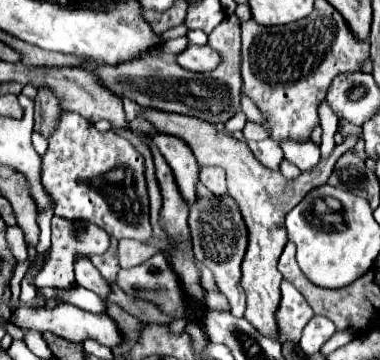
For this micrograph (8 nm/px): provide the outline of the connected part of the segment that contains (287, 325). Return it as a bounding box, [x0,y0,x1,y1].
[277,281,313,341]

